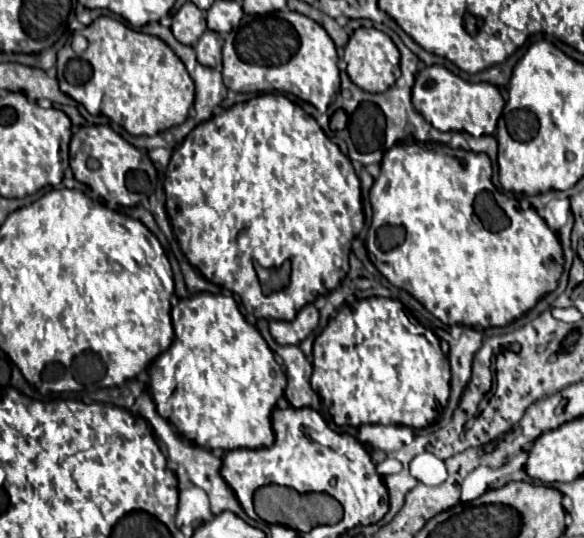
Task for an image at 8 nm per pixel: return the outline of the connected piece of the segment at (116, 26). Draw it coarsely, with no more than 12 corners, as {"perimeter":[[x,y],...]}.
{"perimeter":[[98,17],[60,91],[130,135],[184,123],[194,83],[162,39]]}

